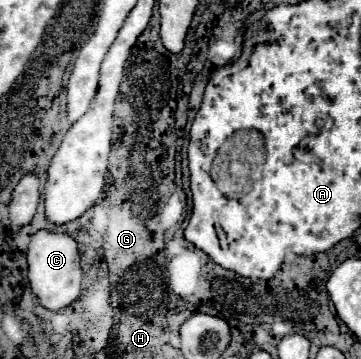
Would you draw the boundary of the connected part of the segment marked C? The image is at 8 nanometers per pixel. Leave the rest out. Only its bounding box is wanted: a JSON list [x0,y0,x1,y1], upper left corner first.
[26,230,82,310]

